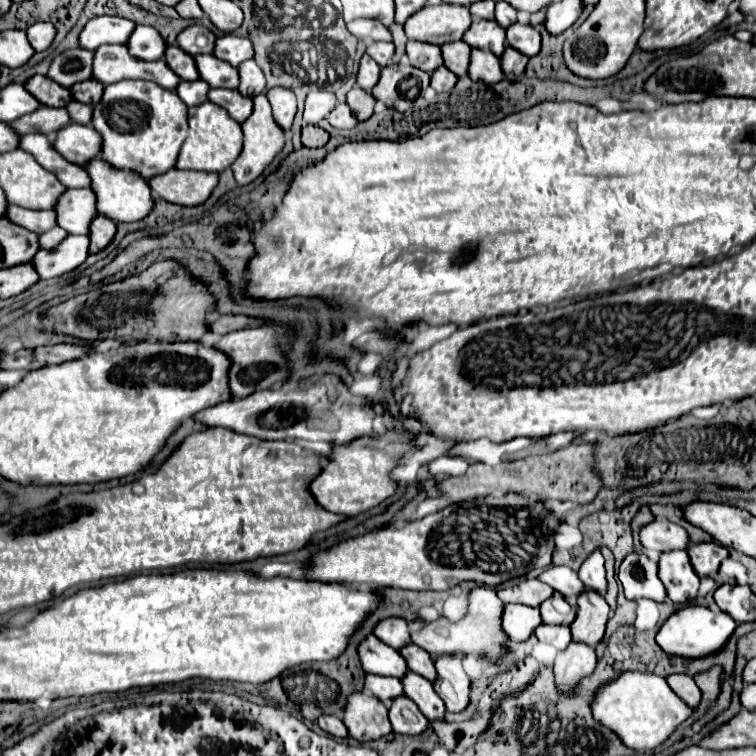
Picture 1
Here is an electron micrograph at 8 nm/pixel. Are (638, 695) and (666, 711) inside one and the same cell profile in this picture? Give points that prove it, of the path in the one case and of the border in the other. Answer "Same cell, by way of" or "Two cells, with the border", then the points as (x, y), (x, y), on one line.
Same cell, by way of (652, 710)

